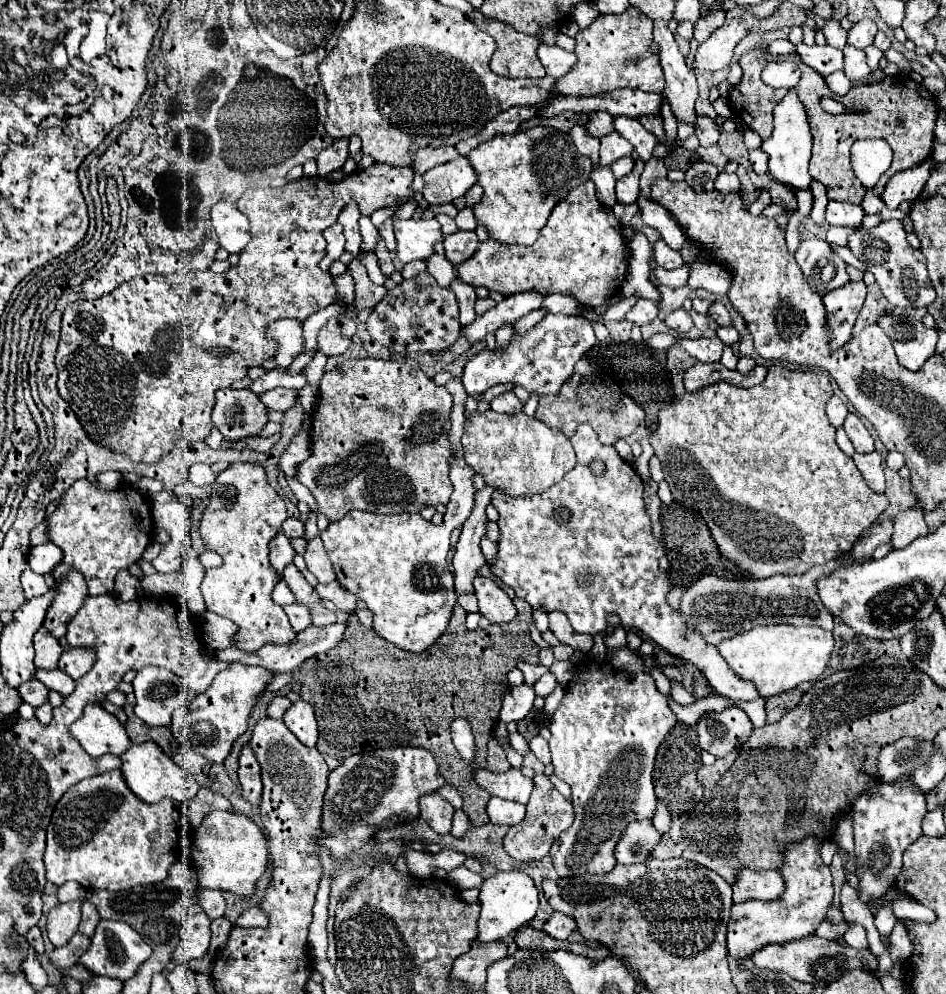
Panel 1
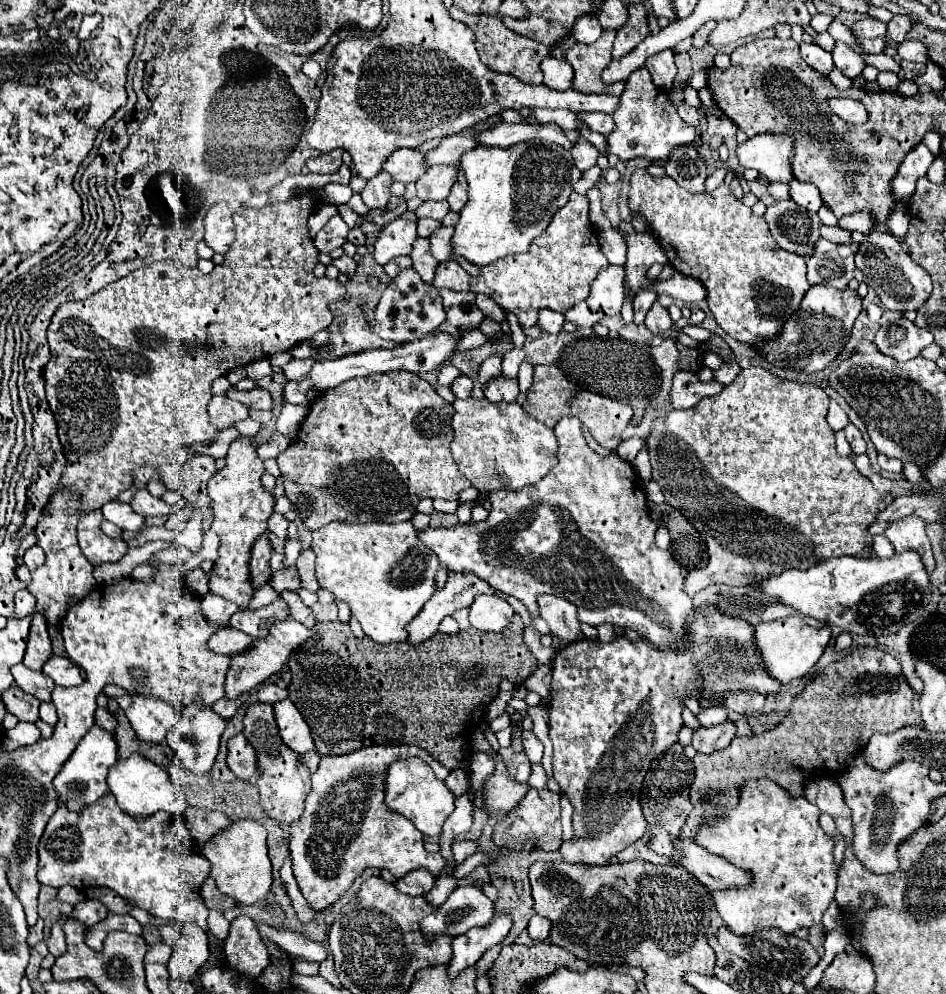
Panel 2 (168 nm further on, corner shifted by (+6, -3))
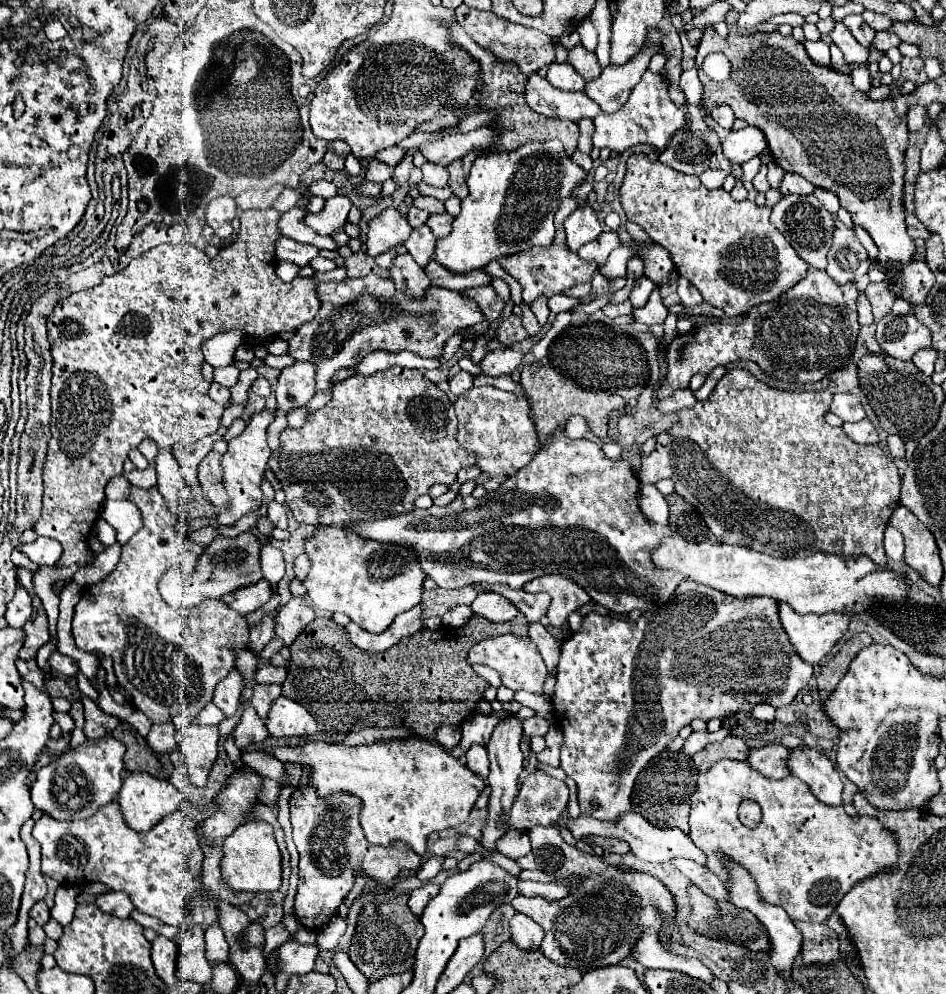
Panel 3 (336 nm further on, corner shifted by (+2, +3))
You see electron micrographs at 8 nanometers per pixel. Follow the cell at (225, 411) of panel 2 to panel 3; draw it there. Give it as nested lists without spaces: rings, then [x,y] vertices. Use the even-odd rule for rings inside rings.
[[[212,382],[212,384],[210,384],[210,392],[208,392],[208,394],[210,394],[210,398],[212,398],[214,402],[228,406],[228,400],[230,400],[230,390],[228,390],[228,388],[224,388],[224,386],[220,386],[220,384]]]

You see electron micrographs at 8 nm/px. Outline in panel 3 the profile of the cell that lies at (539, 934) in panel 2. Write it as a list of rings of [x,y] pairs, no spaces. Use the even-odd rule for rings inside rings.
[[[516,914],[510,920],[510,940],[522,950],[538,950],[544,930],[526,914]]]

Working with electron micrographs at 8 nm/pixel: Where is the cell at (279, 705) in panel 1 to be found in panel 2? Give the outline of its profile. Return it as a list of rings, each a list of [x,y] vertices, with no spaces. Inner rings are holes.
[[[266,684],[258,692],[258,702],[264,702],[264,704],[276,704],[276,702],[286,700],[286,698],[288,698],[288,692],[278,688],[276,684]]]

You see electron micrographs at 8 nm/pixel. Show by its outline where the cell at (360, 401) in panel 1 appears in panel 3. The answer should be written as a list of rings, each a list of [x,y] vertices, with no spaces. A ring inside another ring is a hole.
[[[392,366],[384,372],[372,374],[372,376],[362,376],[356,374],[352,378],[346,378],[342,382],[336,382],[332,386],[332,400],[322,406],[320,410],[314,410],[306,422],[300,428],[286,428],[280,434],[280,448],[272,452],[268,466],[276,474],[278,482],[282,484],[282,490],[286,494],[286,506],[294,514],[298,522],[312,524],[312,526],[340,526],[346,524],[348,520],[366,520],[366,518],[384,518],[384,516],[398,516],[400,512],[410,512],[414,508],[414,500],[420,494],[426,494],[432,484],[452,484],[456,480],[456,472],[460,468],[470,468],[476,464],[476,454],[468,452],[464,446],[458,444],[456,440],[458,434],[458,420],[454,414],[454,406],[446,392],[442,392],[436,384],[432,384],[426,376],[422,376],[418,370],[408,370],[400,366]]]

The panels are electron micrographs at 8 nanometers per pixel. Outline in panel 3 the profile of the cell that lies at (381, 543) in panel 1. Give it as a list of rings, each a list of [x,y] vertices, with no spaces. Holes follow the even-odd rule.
[[[320,526],[314,536],[308,538],[306,554],[312,566],[302,584],[312,606],[328,612],[342,612],[368,632],[384,632],[400,612],[420,604],[426,576],[420,564],[416,564],[416,554],[408,548],[360,540],[360,536],[340,532],[340,526]]]

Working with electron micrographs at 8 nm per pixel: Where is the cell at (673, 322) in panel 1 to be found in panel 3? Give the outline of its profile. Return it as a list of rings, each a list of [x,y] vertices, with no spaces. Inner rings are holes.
[[[654,290],[654,292],[650,294],[648,302],[646,302],[642,308],[634,308],[634,310],[632,310],[632,316],[634,316],[636,322],[648,324],[648,326],[652,326],[652,324],[662,324],[662,322],[666,320],[666,316],[668,316],[668,310],[666,310],[666,306],[662,304],[662,298],[660,298],[658,290]]]

